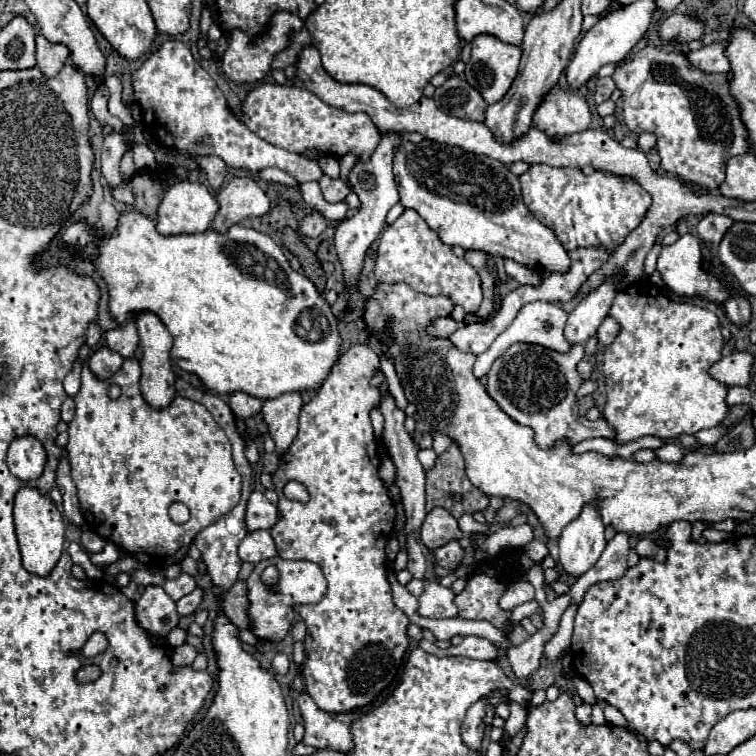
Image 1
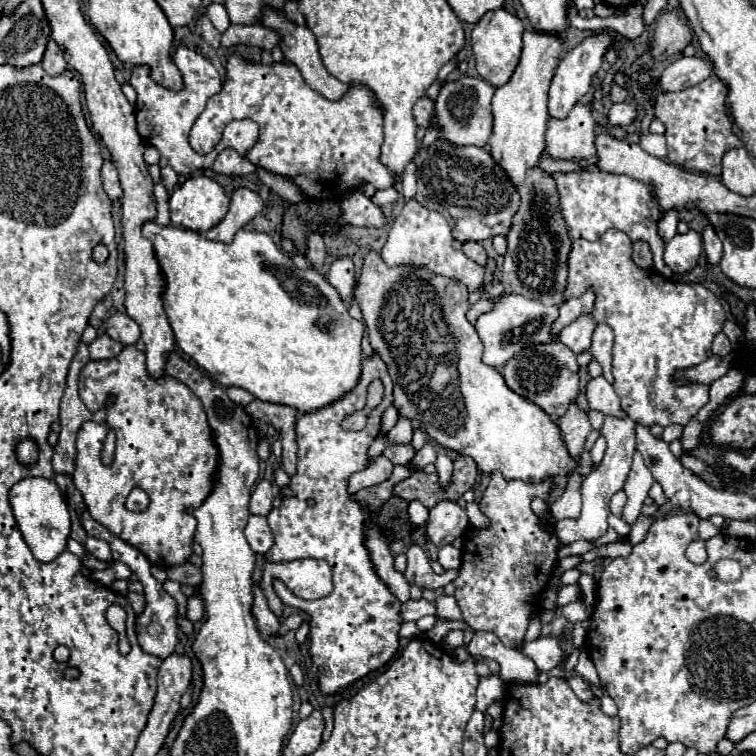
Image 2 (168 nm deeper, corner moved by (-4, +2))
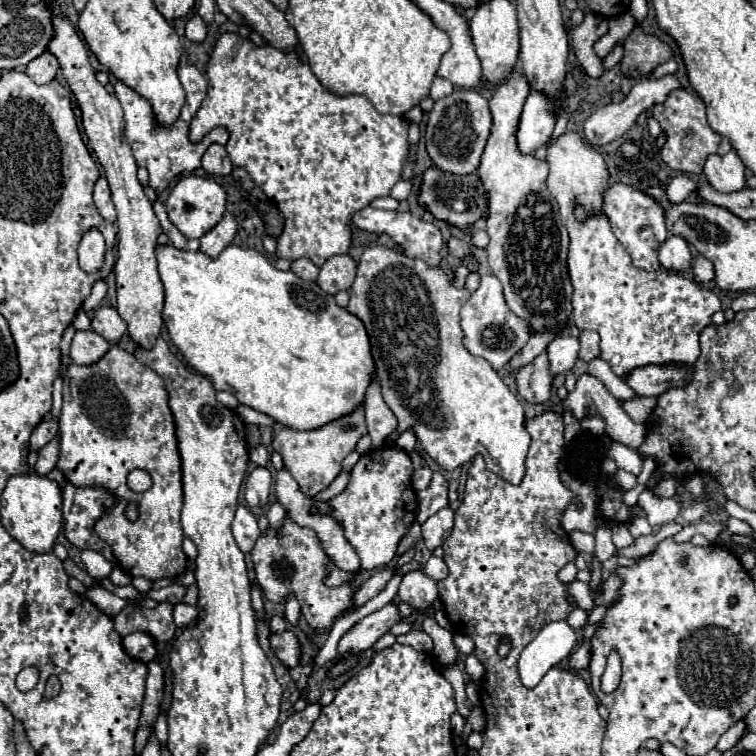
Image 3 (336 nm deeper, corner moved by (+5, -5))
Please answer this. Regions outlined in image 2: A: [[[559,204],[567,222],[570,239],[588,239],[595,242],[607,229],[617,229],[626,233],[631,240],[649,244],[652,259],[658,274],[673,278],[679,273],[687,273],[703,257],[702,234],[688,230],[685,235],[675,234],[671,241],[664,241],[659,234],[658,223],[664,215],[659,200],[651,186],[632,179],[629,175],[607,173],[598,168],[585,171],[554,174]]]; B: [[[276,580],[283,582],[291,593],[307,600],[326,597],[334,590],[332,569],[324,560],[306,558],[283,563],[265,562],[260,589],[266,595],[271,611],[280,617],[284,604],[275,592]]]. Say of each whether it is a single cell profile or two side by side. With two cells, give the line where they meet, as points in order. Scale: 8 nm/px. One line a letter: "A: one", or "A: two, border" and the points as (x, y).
A: two, border (666, 242), (663, 260), (675, 275)
B: one

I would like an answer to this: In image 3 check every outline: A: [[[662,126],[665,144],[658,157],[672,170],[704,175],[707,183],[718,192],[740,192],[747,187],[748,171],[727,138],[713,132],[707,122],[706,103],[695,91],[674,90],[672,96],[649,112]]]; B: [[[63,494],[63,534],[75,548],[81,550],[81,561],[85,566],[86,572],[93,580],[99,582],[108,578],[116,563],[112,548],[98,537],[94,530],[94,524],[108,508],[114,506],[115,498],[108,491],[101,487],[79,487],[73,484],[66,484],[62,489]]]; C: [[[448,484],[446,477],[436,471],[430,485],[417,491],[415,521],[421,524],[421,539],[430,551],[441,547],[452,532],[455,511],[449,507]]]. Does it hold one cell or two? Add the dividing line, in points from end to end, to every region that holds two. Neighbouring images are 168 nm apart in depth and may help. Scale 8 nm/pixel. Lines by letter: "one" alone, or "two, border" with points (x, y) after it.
A: two, border (733, 149), (723, 154), (712, 153), (703, 165), (704, 174)
B: two, border (81, 550), (88, 548), (99, 551), (114, 565)
C: two, border (448, 507), (438, 509), (421, 524)

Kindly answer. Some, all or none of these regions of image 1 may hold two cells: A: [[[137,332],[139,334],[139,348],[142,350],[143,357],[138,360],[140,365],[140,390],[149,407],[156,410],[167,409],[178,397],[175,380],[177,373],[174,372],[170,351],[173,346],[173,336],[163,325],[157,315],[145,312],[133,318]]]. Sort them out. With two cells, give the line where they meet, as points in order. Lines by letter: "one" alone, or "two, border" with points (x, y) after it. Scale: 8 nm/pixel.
A: one

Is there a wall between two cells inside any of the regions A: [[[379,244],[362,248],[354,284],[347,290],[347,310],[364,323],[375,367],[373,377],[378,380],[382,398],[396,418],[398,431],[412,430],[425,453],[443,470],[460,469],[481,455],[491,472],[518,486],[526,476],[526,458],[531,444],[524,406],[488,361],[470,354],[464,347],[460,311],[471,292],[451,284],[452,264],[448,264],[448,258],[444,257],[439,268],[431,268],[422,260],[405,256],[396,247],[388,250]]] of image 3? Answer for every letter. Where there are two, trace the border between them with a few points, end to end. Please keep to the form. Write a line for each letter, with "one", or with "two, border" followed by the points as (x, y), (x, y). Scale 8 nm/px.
A: one

